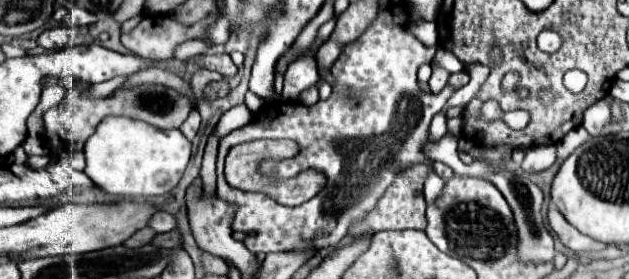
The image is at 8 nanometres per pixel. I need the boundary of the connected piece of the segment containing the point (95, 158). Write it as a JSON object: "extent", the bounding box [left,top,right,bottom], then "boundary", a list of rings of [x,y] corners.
{"extent":[85,117,191,199],"boundary":[[[105,117],[85,143],[85,173],[103,191],[127,199],[153,197],[171,191],[191,157],[191,141],[179,131],[161,131],[131,117]]]}

